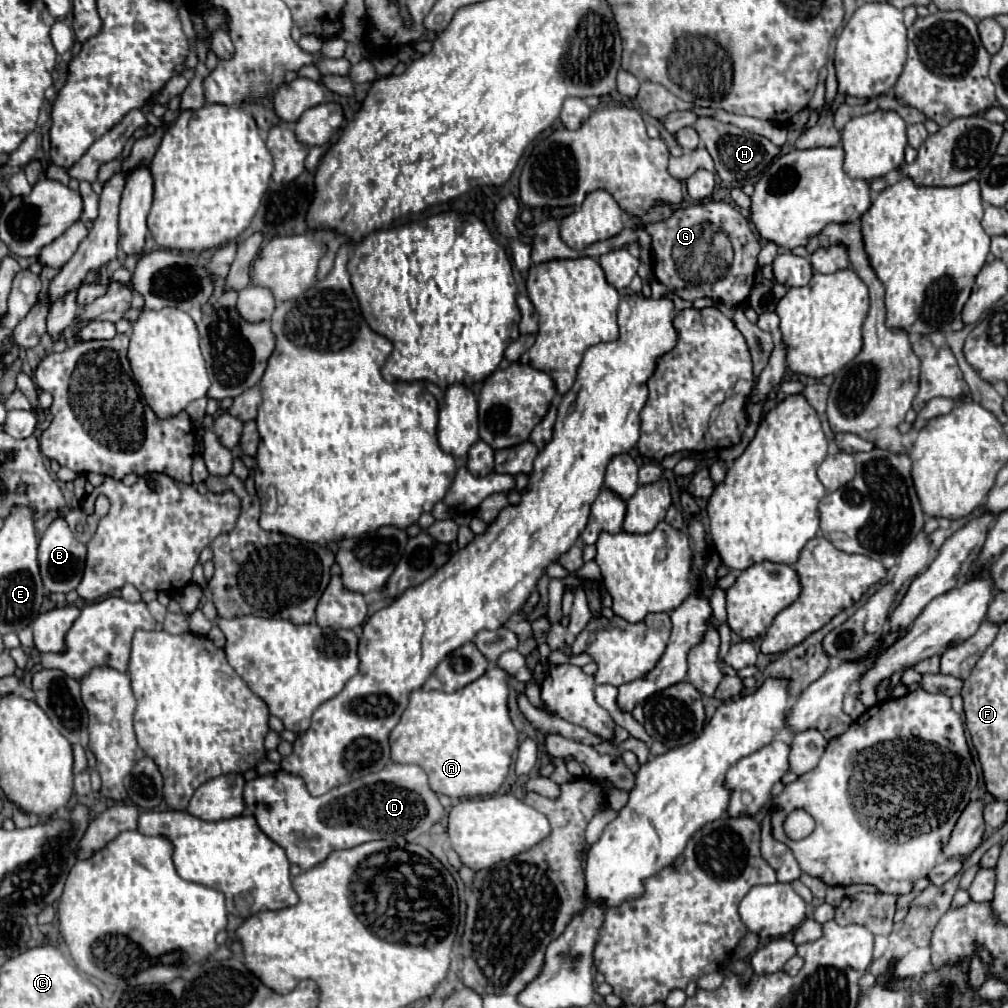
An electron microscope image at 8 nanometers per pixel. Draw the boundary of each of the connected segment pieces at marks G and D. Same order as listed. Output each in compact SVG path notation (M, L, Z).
M701 201L681 207L671 219L645 225L645 229L653 237L653 273L671 293L689 301L719 297L727 307L749 297L761 243L747 219L727 201Z
M389 763L385 769L365 775L363 779L339 785L321 797L311 797L301 777L289 775L285 771L277 771L277 773L247 781L243 789L243 799L245 799L247 811L257 819L259 829L273 843L285 849L289 863L295 863L301 869L309 869L321 863L331 851L351 849L373 839L397 841L401 837L405 841L411 841L417 835L429 831L445 815L443 805L439 803L435 791L431 791L427 783L425 771L419 765L399 765L399 763Z

